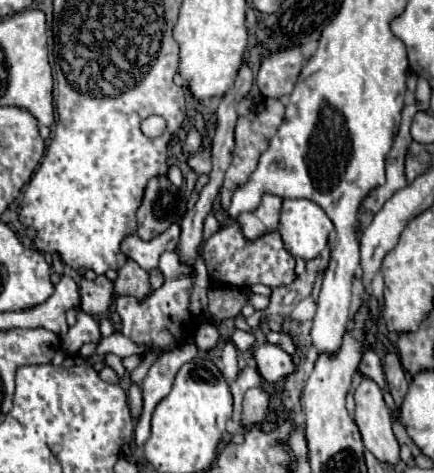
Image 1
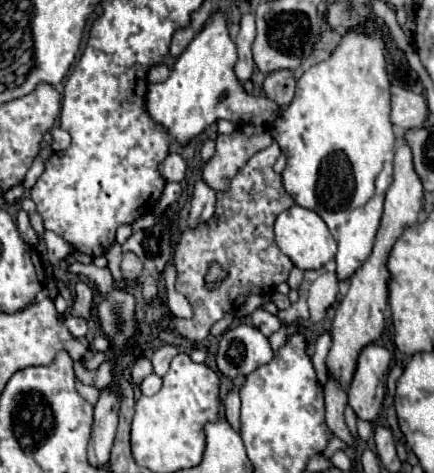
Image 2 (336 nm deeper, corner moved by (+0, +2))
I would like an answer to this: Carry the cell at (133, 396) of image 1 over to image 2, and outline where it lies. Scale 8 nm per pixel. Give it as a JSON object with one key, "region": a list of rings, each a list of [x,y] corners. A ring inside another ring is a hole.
{"region":[[[141,355],[141,357],[133,363],[133,367],[131,367],[133,383],[135,383],[135,385],[141,385],[141,381],[143,381],[147,375],[151,375],[151,371],[153,371],[151,361],[149,361],[147,357],[143,357],[143,355]]]}

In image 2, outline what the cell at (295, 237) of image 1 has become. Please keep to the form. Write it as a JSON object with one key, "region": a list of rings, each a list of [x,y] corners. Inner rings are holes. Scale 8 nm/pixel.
{"region":[[[293,205],[291,209],[283,211],[275,221],[275,243],[285,253],[295,267],[307,271],[307,269],[321,269],[329,259],[337,253],[337,241],[333,239],[329,227],[325,221],[311,209]]]}

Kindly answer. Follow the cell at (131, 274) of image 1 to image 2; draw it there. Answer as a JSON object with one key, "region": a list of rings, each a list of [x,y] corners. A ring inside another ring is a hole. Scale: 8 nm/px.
{"region":[[[125,253],[123,255],[123,261],[121,261],[121,271],[123,271],[123,277],[125,279],[139,279],[141,277],[141,259],[135,255],[135,253]]]}

